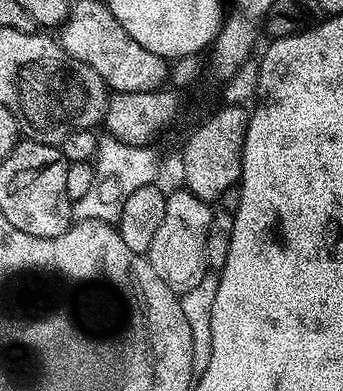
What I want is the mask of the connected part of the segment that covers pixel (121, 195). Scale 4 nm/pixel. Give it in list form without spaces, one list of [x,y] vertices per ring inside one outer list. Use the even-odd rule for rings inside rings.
[[[104,138],[97,143],[96,155],[92,169],[94,182],[90,190],[82,194],[82,198],[72,201],[73,221],[103,220],[105,222],[119,221],[122,206],[138,186],[157,183],[156,175],[160,172],[160,156],[152,146],[130,146],[126,142],[118,142]]]

